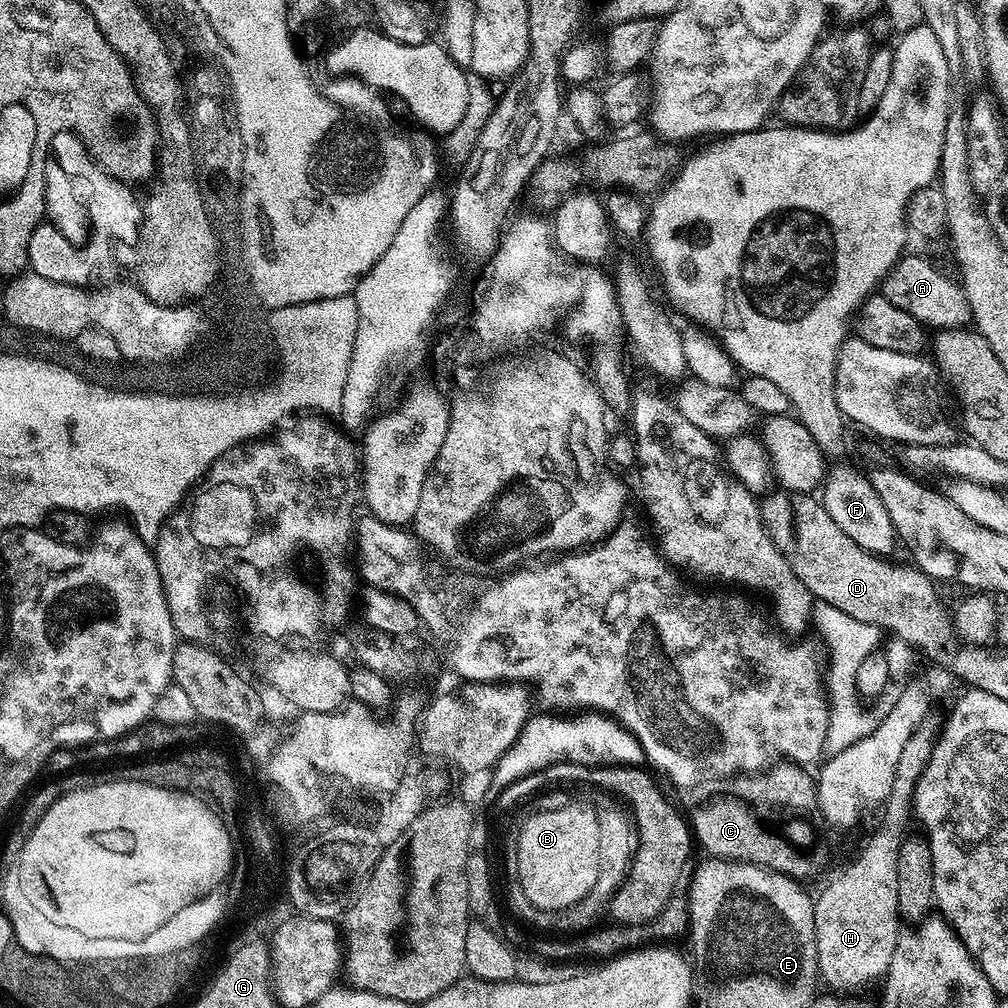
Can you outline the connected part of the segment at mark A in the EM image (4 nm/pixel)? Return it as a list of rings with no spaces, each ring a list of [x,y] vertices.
[[[905,254],[885,276],[884,283],[880,285],[878,292],[886,298],[886,302],[898,306],[898,310],[906,310],[906,314],[918,318],[918,322],[929,329],[967,329],[973,323],[970,302],[967,301],[961,281],[955,275],[953,276],[947,276],[934,261],[927,260],[924,256]]]

